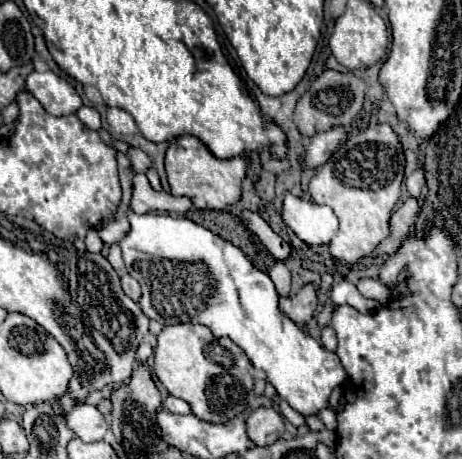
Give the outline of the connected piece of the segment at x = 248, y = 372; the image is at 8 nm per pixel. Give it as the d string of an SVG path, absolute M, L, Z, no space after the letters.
M172 324L158 334L154 348L154 372L176 398L190 404L192 412L214 424L242 416L246 396L252 392L252 364L230 338L216 338L204 324Z

